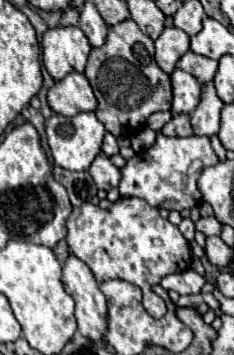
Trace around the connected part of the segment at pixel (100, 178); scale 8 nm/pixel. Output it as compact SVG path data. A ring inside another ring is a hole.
M100 153L100 155L92 161L88 173L94 177L98 189L104 189L104 191L110 191L112 187L118 187L120 179L122 179L120 169L118 169L104 153Z

